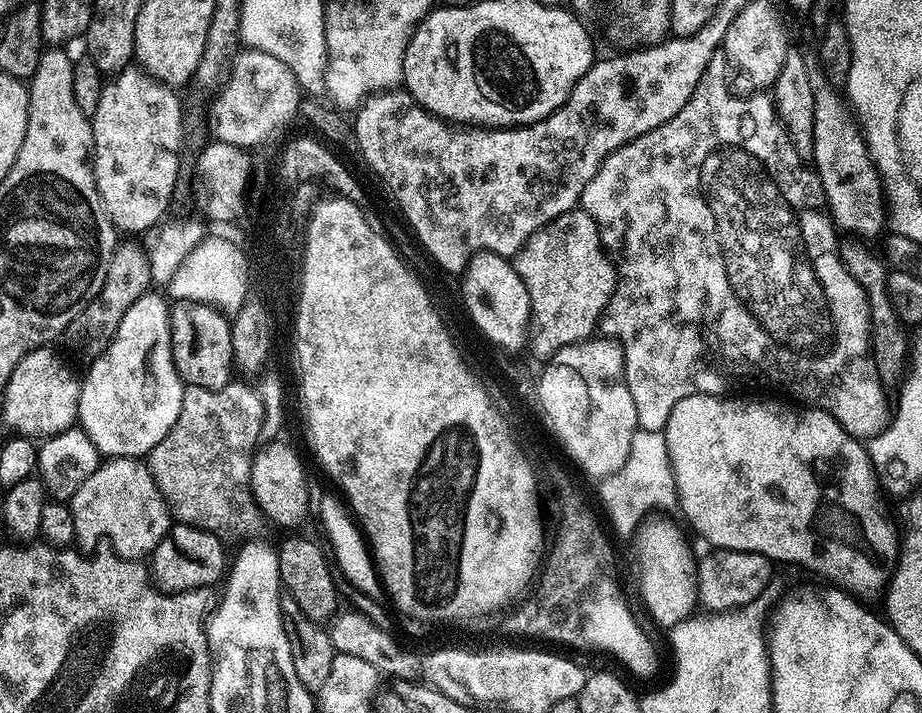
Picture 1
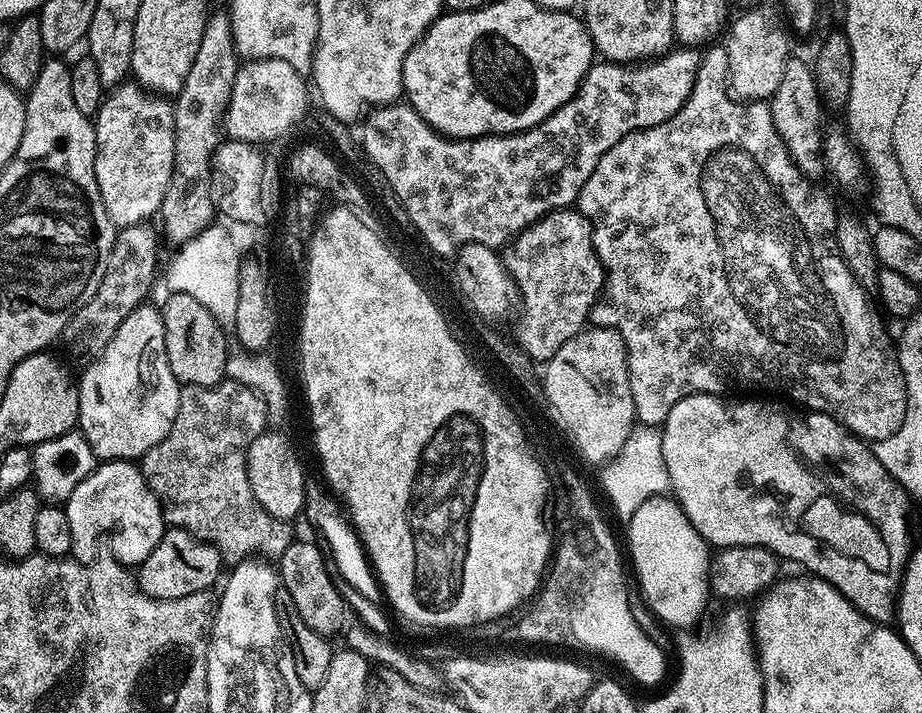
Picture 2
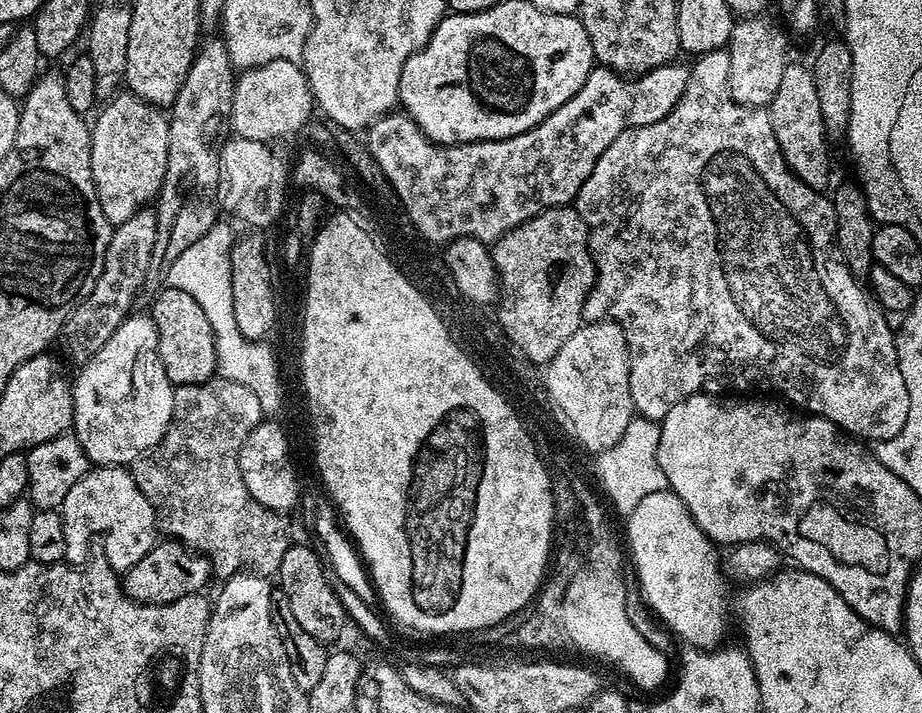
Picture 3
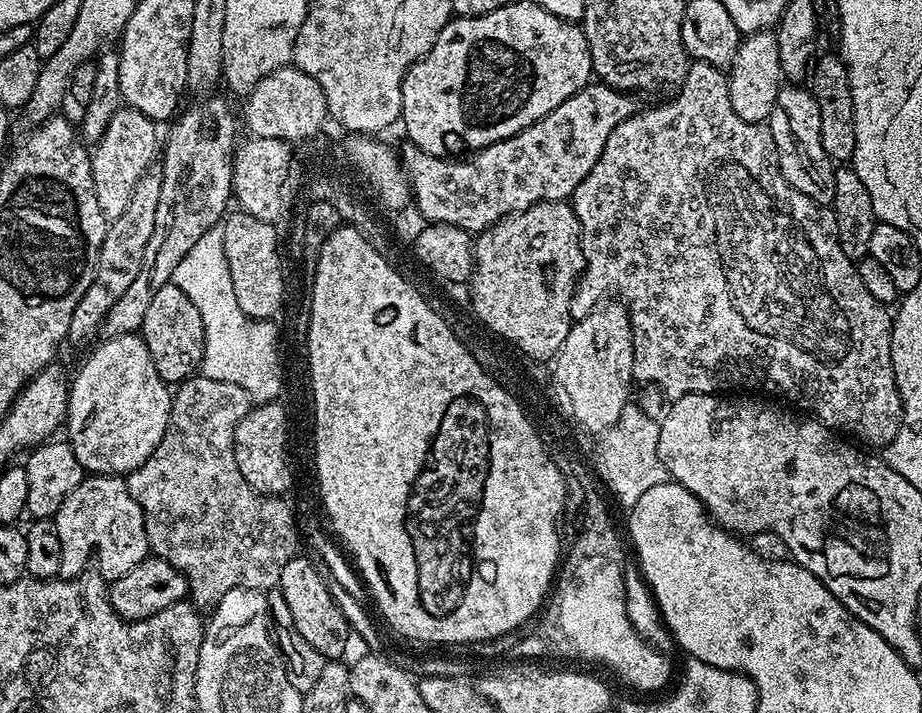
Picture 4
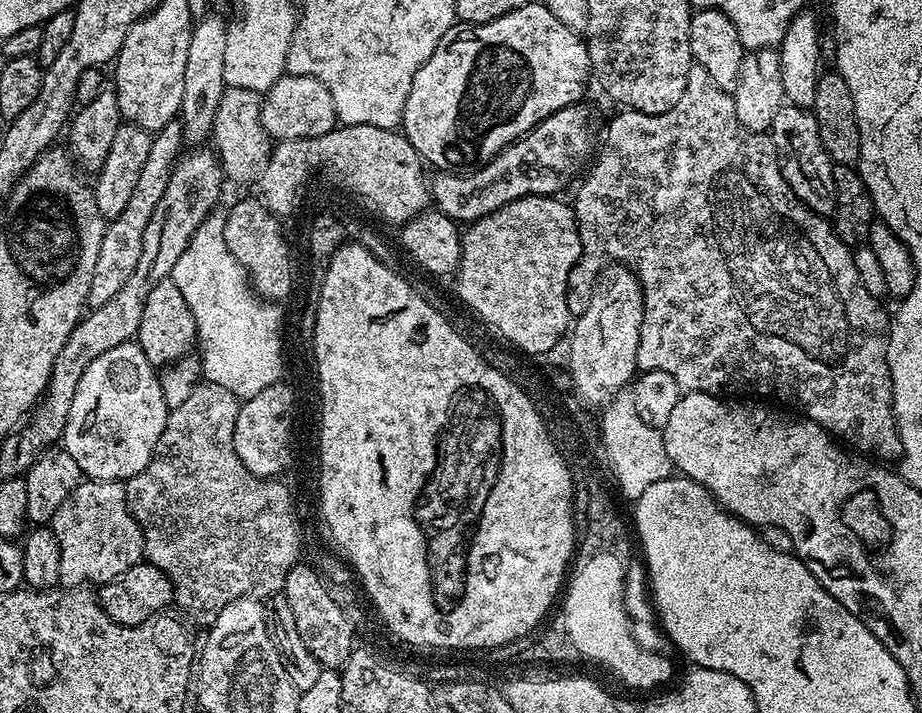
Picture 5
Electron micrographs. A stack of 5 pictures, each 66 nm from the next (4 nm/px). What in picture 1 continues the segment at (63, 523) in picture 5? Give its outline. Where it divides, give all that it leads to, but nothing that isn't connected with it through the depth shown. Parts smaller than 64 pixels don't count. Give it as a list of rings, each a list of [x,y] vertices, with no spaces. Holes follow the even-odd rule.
[[[131,456],[105,459],[94,474],[78,486],[78,494],[74,494],[70,503],[74,514],[75,543],[81,549],[92,550],[105,536],[112,543],[111,551],[127,560],[147,557],[174,523],[168,503],[162,498],[147,463]]]

